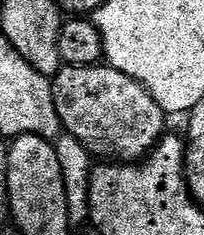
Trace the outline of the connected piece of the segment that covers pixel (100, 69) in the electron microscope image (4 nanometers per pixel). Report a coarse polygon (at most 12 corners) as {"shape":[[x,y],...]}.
{"shape":[[63,66],[62,131],[88,152],[139,162],[168,113],[110,66]]}

